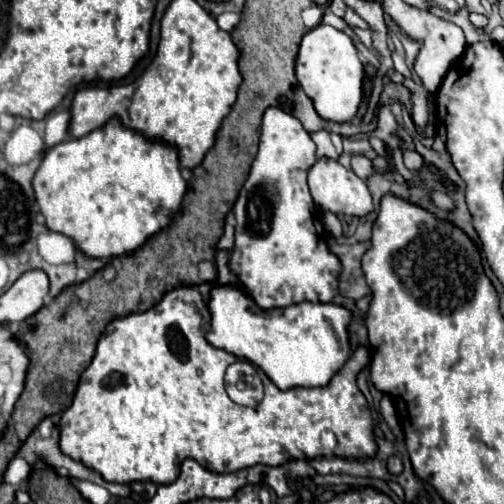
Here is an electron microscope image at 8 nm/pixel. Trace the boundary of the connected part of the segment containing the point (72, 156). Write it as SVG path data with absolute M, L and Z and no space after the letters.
M111 120L103 128L81 138L67 138L49 148L33 176L33 190L39 210L45 216L45 226L51 232L71 236L71 240L79 244L79 252L87 258L111 258L133 252L149 236L159 232L169 222L169 214L179 208L187 182L181 178L177 152L169 144L151 142L143 134L127 130L117 120Z

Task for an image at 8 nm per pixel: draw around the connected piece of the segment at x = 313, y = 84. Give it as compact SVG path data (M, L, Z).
M327 24L311 28L301 40L299 54L295 60L295 74L303 92L311 98L321 118L345 122L357 114L357 108L361 104L363 64L357 58L353 40L345 32L339 32Z

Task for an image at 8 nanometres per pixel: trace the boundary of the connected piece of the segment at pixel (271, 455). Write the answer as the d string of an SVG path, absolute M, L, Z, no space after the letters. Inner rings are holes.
M181 286L175 288L171 292L167 292L163 296L161 302L157 302L153 308L149 308L147 312L141 314L129 314L125 318L115 318L109 326L103 338L99 338L95 356L91 360L91 364L87 366L85 374L81 374L79 378L79 386L73 398L73 404L63 412L61 416L61 438L59 438L59 446L61 450L71 456L73 460L83 462L87 468L97 470L107 482L155 482L155 484L171 484L171 480L175 480L175 476L179 476L179 464L187 458L203 464L203 468L211 470L211 472L237 472L239 468L249 468L255 464L265 464L265 466L281 466L283 462L287 462L289 458L297 458L297 460L311 460L317 456L345 456L345 458L365 458L365 456L373 456L377 450L377 444L373 440L373 422L371 422L371 414L367 410L367 400L361 394L361 390L357 388L357 382L353 376L343 376L337 374L327 386L323 388L289 388L289 390L279 390L263 372L259 372L263 386L265 386L265 398L259 402L257 408L245 408L235 404L233 400L229 400L229 396L225 394L225 384L223 384L223 376L225 376L225 368L233 362L237 362L237 358L225 350L213 348L207 340L205 334L209 330L209 312L205 306L205 300L201 298L201 294L191 288L191 286ZM329 430L335 434L337 438L337 446L335 450L325 450L321 446L321 434Z

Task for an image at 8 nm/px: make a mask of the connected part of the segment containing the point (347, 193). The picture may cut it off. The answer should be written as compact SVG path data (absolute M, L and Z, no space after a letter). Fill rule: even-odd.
M319 158L309 170L307 170L307 184L311 190L311 196L315 204L321 210L329 210L335 214L347 214L347 216L365 216L367 212L373 210L371 194L365 186L365 182L353 174L353 170L343 168L337 160L329 158Z

